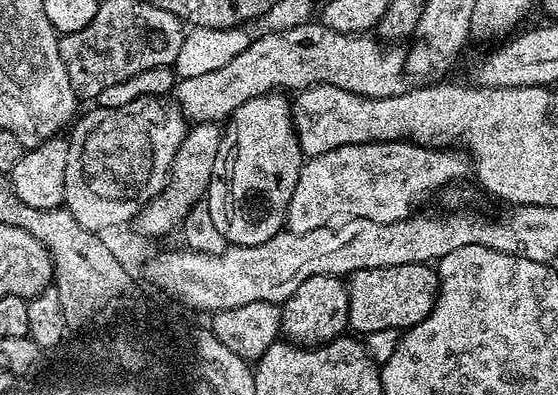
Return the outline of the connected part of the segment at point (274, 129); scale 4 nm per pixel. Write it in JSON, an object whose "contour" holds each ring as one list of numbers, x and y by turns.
{"contour":[[282,93,252,97,232,116,234,164,230,167,230,224,225,224,224,234,235,247,260,245,285,228,286,210,304,162,294,132,292,103,285,97]]}

